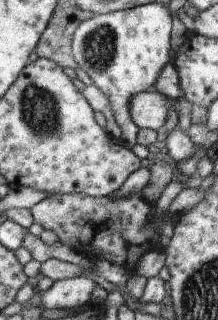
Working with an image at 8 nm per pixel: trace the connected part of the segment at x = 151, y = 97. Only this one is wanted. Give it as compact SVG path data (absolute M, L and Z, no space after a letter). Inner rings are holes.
M138 92L132 94L128 102L128 116L140 128L158 132L170 108L177 110L176 102L177 98L168 100L168 97L158 92Z

